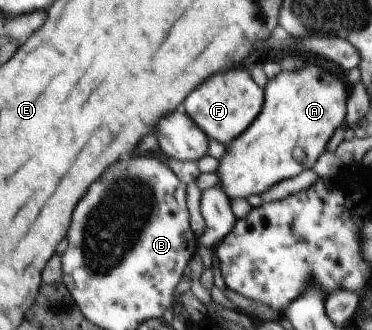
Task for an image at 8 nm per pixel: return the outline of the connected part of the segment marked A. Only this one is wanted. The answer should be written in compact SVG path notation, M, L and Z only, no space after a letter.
M309 59L309 66L303 70L281 71L271 78L265 87L266 101L262 113L255 119L253 125L246 130L237 140L226 146L226 153L221 158L219 170L216 174L220 179L220 186L227 192L231 200L235 198L249 198L249 196L261 195L279 182L299 176L305 170L311 170L315 162L326 152L331 138L343 126L348 124L348 102L351 96L351 84L346 77L338 78L335 74L325 71L318 61Z

